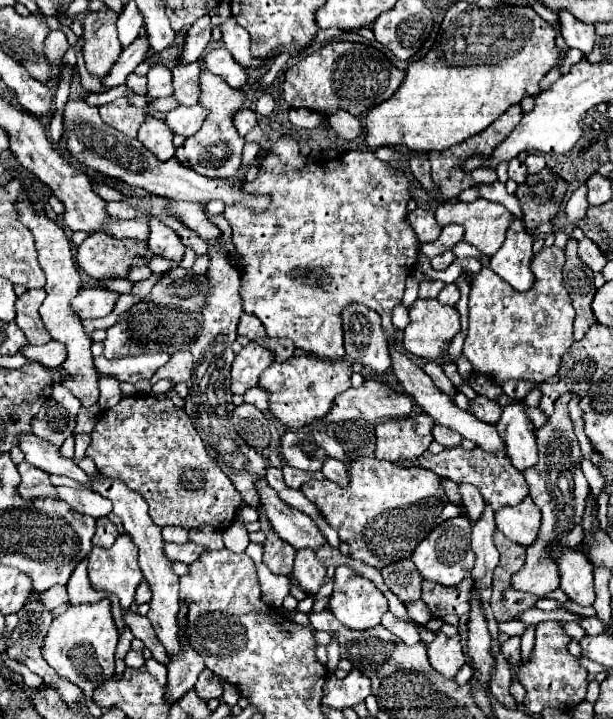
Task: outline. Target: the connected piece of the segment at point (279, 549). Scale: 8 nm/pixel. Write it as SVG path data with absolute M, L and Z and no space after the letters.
M261 517L261 531L267 535L267 541L263 543L263 547L265 547L263 563L275 575L291 575L293 573L293 561L295 561L295 549L289 543L281 541L275 533L271 533L269 525L263 517Z

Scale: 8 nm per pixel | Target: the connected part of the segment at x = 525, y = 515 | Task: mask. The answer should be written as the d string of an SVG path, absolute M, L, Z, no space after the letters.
M525 497L521 505L515 507L501 507L495 513L497 529L511 541L529 547L539 533L541 525L541 513L537 505L533 505L531 497Z

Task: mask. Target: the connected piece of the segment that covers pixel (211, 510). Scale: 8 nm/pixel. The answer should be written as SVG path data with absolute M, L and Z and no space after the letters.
M131 395L123 397L115 407L101 411L97 425L91 431L91 443L85 451L97 465L97 469L109 479L121 479L125 485L143 495L149 503L149 515L159 525L177 525L185 529L197 529L211 525L219 531L225 531L233 521L241 503L239 491L233 487L231 479L219 469L219 465L209 457L207 447L199 433L195 431L191 419L185 411L175 409L169 397L153 395Z

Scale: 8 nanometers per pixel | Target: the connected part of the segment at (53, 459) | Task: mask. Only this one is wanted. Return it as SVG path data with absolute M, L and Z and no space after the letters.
M25 433L27 437L21 437L19 441L19 449L25 453L25 461L47 471L47 473L55 473L55 475L65 475L65 477L71 477L79 483L87 483L87 473L75 465L71 459L63 459L59 455L59 449L55 445L51 445L49 441L37 437L37 435L31 435L31 433Z

